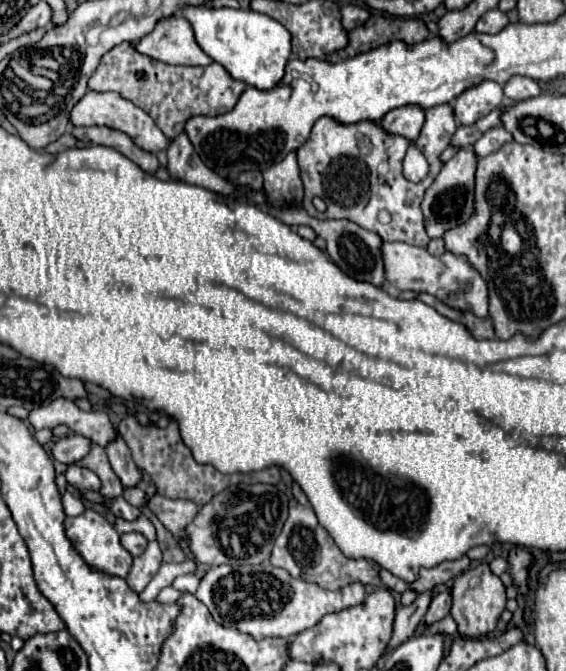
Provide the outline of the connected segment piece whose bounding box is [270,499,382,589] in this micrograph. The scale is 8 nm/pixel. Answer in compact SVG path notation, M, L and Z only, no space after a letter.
M296 499L290 501L290 515L284 523L282 533L278 535L270 563L274 567L286 569L292 577L300 577L304 581L316 583L322 589L342 589L354 581L360 581L370 587L380 587L380 575L372 569L372 563L366 559L350 559L346 557L328 535L328 531L318 523L312 507L302 507Z

